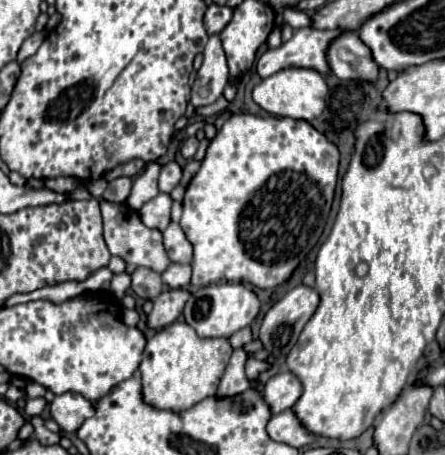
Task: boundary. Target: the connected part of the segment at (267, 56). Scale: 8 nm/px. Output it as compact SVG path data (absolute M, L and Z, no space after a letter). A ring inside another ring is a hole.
M300 28L280 48L266 50L258 58L256 70L262 78L268 78L284 68L312 68L326 76L326 74L330 74L330 66L328 66L328 58L326 58L328 46L342 32L344 32L344 28L336 28L336 30Z

